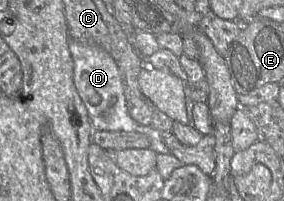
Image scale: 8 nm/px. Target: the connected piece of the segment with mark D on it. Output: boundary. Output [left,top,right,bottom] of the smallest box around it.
[69,38,170,154]

